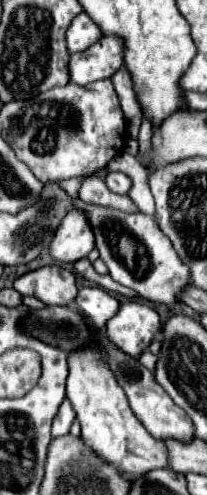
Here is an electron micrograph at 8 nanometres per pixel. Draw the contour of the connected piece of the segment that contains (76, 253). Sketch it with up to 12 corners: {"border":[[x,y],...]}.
{"border":[[82,211],[62,219],[48,247],[62,265],[88,257],[94,233]]}

